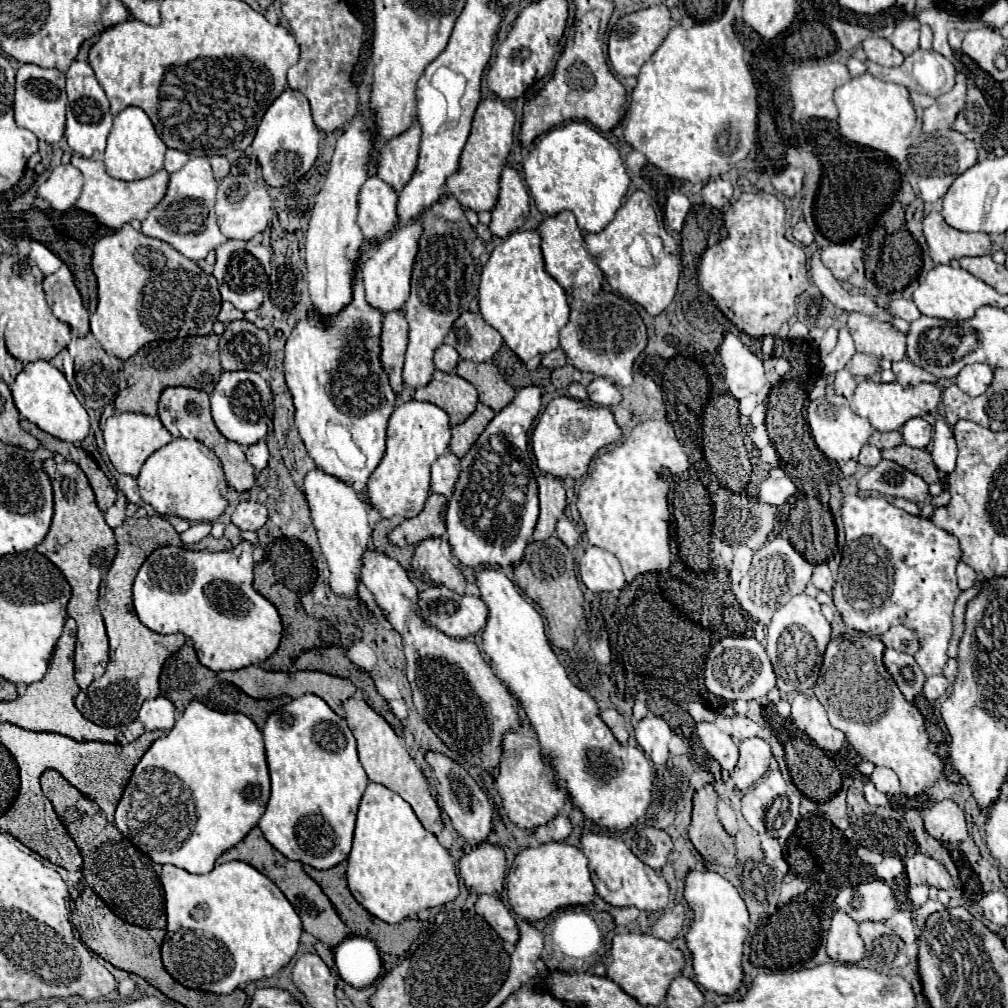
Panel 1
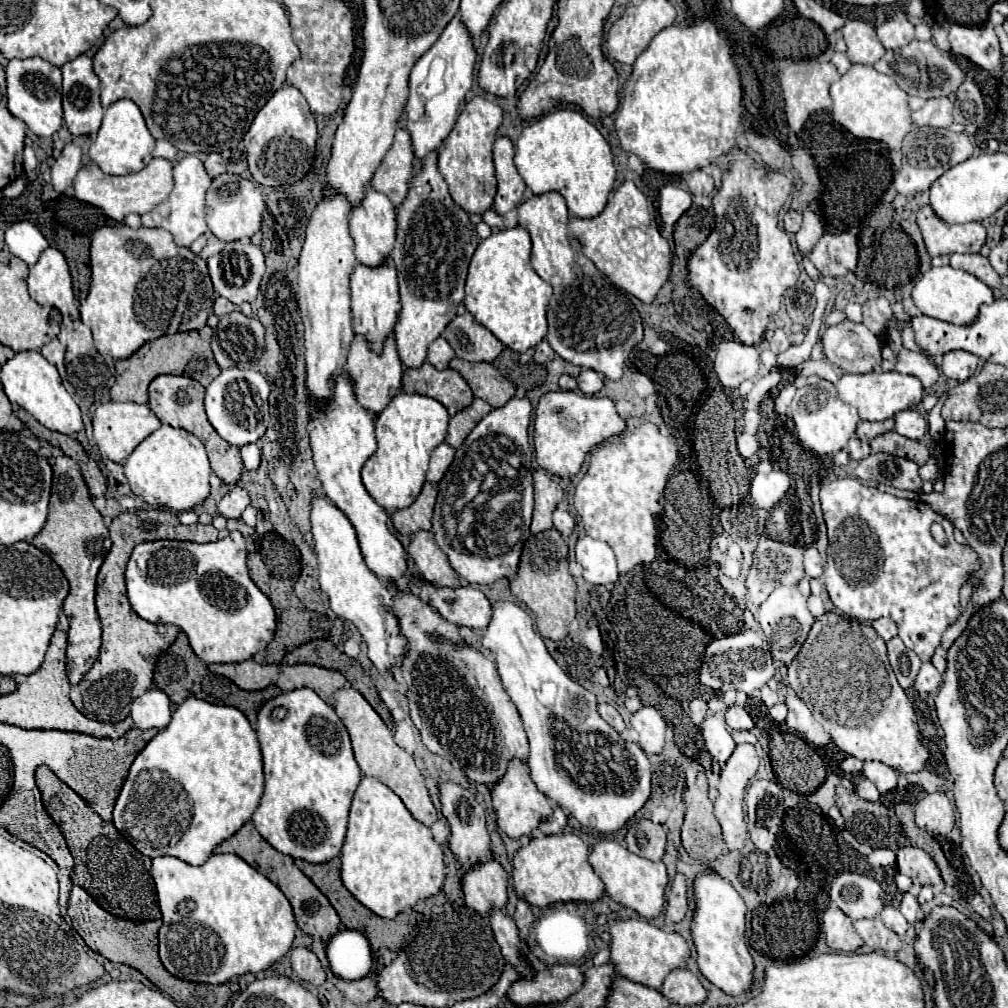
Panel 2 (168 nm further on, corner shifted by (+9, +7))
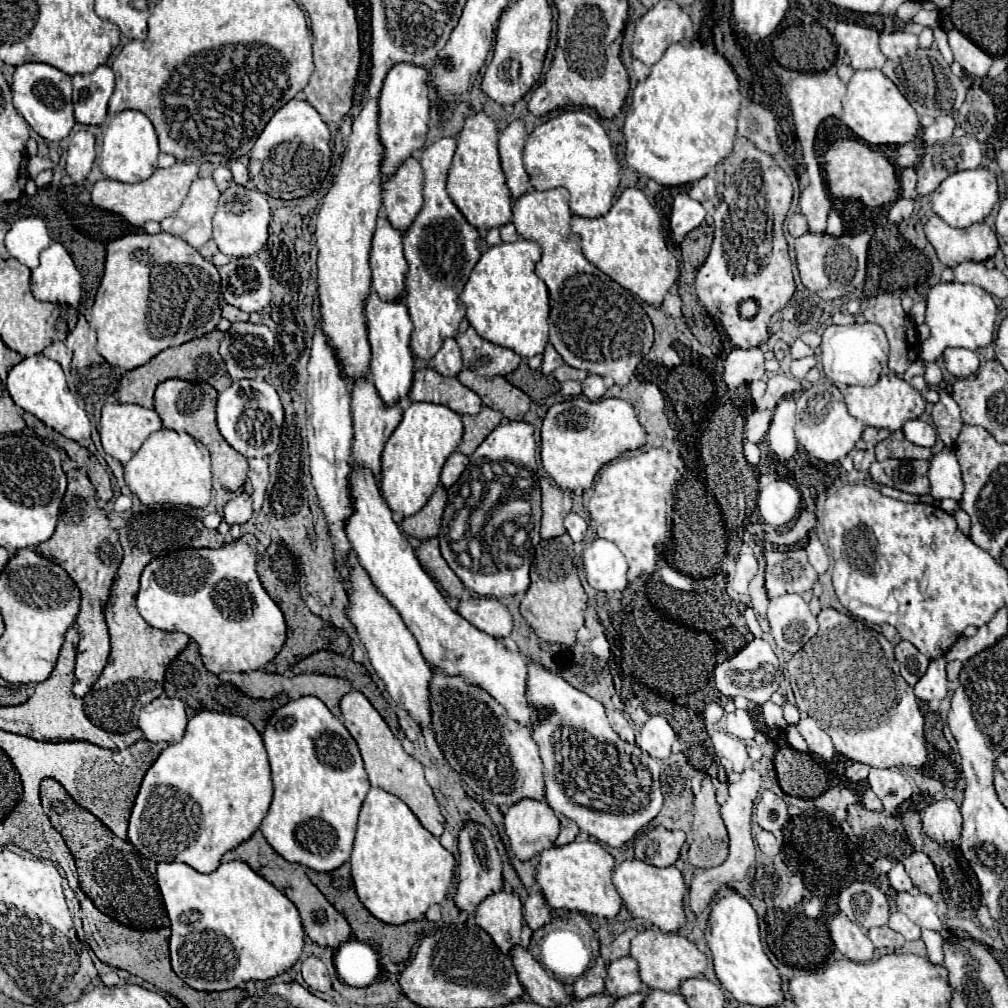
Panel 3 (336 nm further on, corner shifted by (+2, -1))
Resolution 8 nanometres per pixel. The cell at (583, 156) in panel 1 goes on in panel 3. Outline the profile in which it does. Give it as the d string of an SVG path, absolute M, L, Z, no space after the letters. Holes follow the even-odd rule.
M564 111L546 123L538 125L526 139L524 145L524 167L530 175L534 189L546 191L552 187L566 187L570 191L570 211L580 217L602 217L608 213L612 205L612 197L616 195L620 183L620 165L616 161L612 141L606 135L604 127L586 111Z

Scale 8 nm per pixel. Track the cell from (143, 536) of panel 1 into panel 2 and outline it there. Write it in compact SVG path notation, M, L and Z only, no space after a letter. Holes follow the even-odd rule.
M143 509L133 513L125 511L111 521L109 531L111 531L113 547L97 575L97 613L103 623L103 645L95 665L89 669L89 673L81 679L79 685L71 687L69 697L85 717L105 721L105 723L117 723L129 715L131 701L143 695L151 687L153 667L159 653L167 649L179 633L179 627L149 623L131 609L125 595L125 567L131 557L131 551L135 549L135 545L143 541L153 541L153 539L209 543L217 539L219 531L213 525L199 525L199 523L181 525L177 515L165 509Z

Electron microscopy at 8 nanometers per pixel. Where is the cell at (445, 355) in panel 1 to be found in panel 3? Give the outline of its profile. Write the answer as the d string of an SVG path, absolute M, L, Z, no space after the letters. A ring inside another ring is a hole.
M454 337L446 339L434 355L434 369L446 377L456 377L462 371L462 353Z

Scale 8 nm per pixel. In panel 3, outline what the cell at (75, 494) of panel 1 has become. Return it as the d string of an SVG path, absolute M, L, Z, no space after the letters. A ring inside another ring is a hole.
M78 469L68 473L68 489L62 499L56 531L48 541L44 541L38 547L38 553L46 555L46 559L56 561L74 579L74 583L82 593L82 605L76 621L80 643L75 659L74 695L84 697L98 681L110 655L110 639L104 621L104 607L110 597L112 581L122 561L122 545L118 541L118 531L110 527L108 517L98 509L94 485L90 483L86 473Z

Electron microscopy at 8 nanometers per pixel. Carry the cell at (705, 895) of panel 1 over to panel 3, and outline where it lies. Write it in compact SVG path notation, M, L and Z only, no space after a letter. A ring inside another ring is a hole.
M730 893L716 901L706 927L706 941L712 951L714 969L722 987L738 1003L748 1003L756 1007L782 1005L784 991L780 973L762 947L758 915L744 897L740 897L738 893Z

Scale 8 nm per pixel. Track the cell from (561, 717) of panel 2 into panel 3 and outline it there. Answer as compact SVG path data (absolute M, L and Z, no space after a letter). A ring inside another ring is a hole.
M528 661L528 673L528 699L536 707L552 711L532 733L544 761L548 805L600 843L622 847L662 809L658 761L618 737L600 701L574 689L534 661Z

